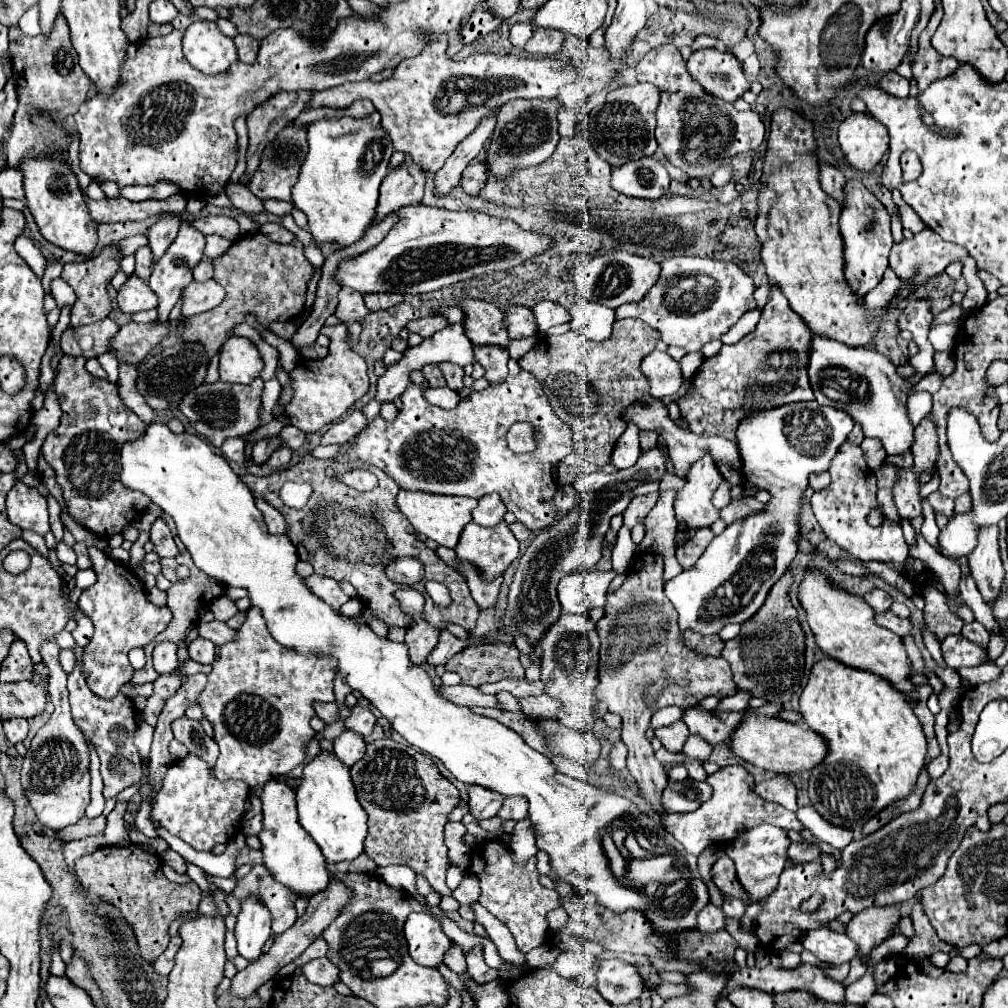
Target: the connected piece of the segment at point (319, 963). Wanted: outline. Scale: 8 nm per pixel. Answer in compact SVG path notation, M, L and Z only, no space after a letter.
M326 957L312 959L306 965L300 965L300 971L310 983L316 985L334 985L338 981L338 967L332 965Z

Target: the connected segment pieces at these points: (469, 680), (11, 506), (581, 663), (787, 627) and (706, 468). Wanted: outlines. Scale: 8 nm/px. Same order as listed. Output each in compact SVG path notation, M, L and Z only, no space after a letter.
M474 645L454 655L444 667L462 677L464 685L480 687L506 677L524 677L518 649L508 645Z
M16 481L6 497L6 515L20 529L30 529L38 535L46 535L50 531L46 497L20 481Z
M562 613L560 619L548 627L548 635L542 639L542 679L546 681L546 693L564 703L564 709L558 713L558 721L578 731L586 731L594 725L592 707L598 701L592 689L596 687L598 675L598 649L600 637L596 635L596 625L588 615Z
M786 573L768 593L764 607L748 623L742 623L738 637L730 639L722 651L722 657L730 663L734 673L734 683L742 691L752 691L766 701L782 697L790 701L802 689L804 677L804 633L796 621L796 609L790 603L788 587L792 577Z
M704 453L686 473L686 485L678 491L674 501L676 519L688 527L708 527L718 519L718 509L710 503L714 491L722 483L716 461Z

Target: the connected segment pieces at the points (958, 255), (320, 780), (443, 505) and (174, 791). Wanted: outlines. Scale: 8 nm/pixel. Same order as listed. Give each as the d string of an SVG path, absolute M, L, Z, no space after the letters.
M926 227L922 233L914 235L914 239L910 239L910 241L904 239L900 245L893 245L888 260L889 266L896 275L900 275L900 277L904 277L904 279L908 279L908 277L914 275L914 283L908 285L906 289L902 289L900 295L894 297L892 303L896 303L898 299L902 299L902 297L906 297L908 293L912 293L912 289L914 289L918 283L924 283L928 277L932 277L932 275L936 275L936 273L942 273L942 271L948 267L948 263L952 263L952 261L962 261L962 263L966 265L966 271L978 271L978 269L976 269L976 263L970 261L970 255L968 255L968 251L964 251L964 247L940 239L940 235L936 235L936 233L934 233L932 229L928 229L928 227Z
M320 753L314 761L304 767L302 783L296 789L298 821L312 835L322 849L326 863L352 861L364 851L364 839L368 833L368 817L356 799L356 789L350 779L350 769L342 765L334 753Z
M400 489L398 497L396 497L398 509L408 517L408 521L412 523L416 533L424 535L444 547L456 547L462 529L472 519L470 511L476 507L476 503L478 501L470 499L470 497L452 497L452 495L436 495L436 493L404 491L404 489Z
M190 755L174 763L162 783L162 789L154 797L150 819L180 837L196 851L210 851L216 843L228 843L238 831L244 815L244 801L248 797L248 785L240 781L220 781L214 777L212 767L204 759Z

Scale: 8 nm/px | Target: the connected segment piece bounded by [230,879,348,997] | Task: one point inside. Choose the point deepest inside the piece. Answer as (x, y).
(324, 906)

